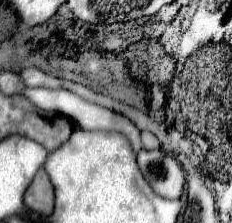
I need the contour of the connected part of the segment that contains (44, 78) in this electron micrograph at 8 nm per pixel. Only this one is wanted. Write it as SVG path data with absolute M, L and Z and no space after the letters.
M26 68L20 72L22 80L26 82L26 86L44 86L44 88L60 88L62 80L56 76L50 76L38 68Z

